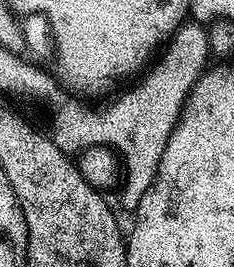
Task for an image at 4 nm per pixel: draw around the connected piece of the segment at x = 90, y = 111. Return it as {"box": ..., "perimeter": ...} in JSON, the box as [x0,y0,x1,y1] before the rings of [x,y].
{"box":[50,19,210,211],"perimeter":[[[195,19],[185,20],[178,26],[166,46],[168,50],[145,75],[144,81],[138,82],[129,93],[114,98],[109,105],[91,105],[80,97],[69,97],[67,92],[50,102],[51,108],[56,109],[56,121],[60,124],[54,140],[63,153],[79,155],[84,149],[101,145],[118,154],[123,168],[124,165],[128,168],[124,186],[120,189],[120,201],[128,211],[136,210],[142,195],[146,195],[155,179],[162,153],[166,151],[168,140],[185,111],[185,102],[210,65],[208,31]]]}

